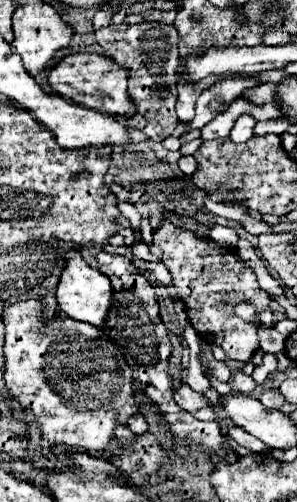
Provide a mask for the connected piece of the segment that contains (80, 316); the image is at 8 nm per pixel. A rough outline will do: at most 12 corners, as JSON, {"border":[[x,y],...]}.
{"border":[[69,250],[59,310],[103,328],[111,280]]}

